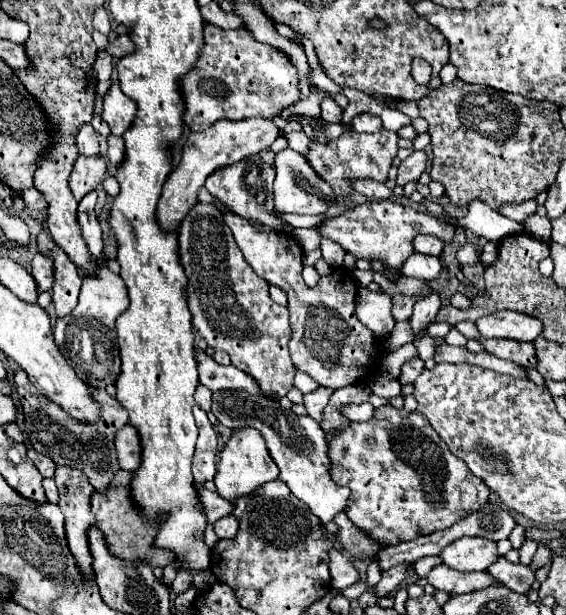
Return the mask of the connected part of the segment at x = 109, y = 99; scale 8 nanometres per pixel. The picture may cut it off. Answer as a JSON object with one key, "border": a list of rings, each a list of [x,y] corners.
{"border":[[[114,80],[110,92],[104,96],[104,112],[102,118],[108,122],[114,136],[122,136],[136,116],[136,102],[132,102],[122,90],[120,84]]]}

